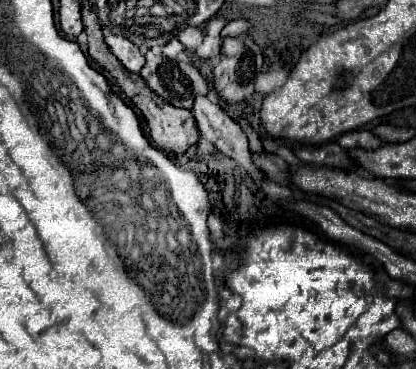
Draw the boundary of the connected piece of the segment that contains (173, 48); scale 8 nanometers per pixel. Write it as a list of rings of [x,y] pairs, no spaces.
[[[171,38],[163,48],[161,48],[161,52],[167,56],[167,58],[177,58],[177,54],[179,52],[183,52],[185,48],[181,46],[181,42],[177,40],[177,38]]]

